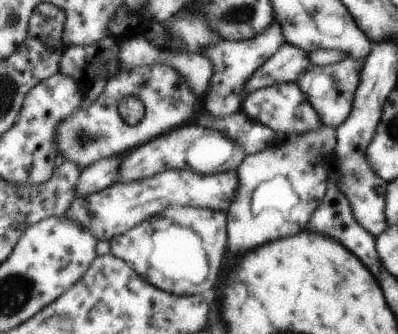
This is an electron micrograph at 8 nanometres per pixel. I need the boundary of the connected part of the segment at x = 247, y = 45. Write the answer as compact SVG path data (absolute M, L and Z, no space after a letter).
M271 24L267 28L267 32L255 36L251 40L243 40L243 42L219 40L213 46L205 46L205 50L201 50L201 54L205 58L209 58L213 64L213 78L209 84L209 94L205 98L205 108L215 116L229 116L229 114L237 112L243 102L243 92L245 92L247 80L251 78L251 74L257 68L263 66L265 60L269 60L269 56L273 56L279 50L279 46L283 42L285 40L283 40L279 24Z

